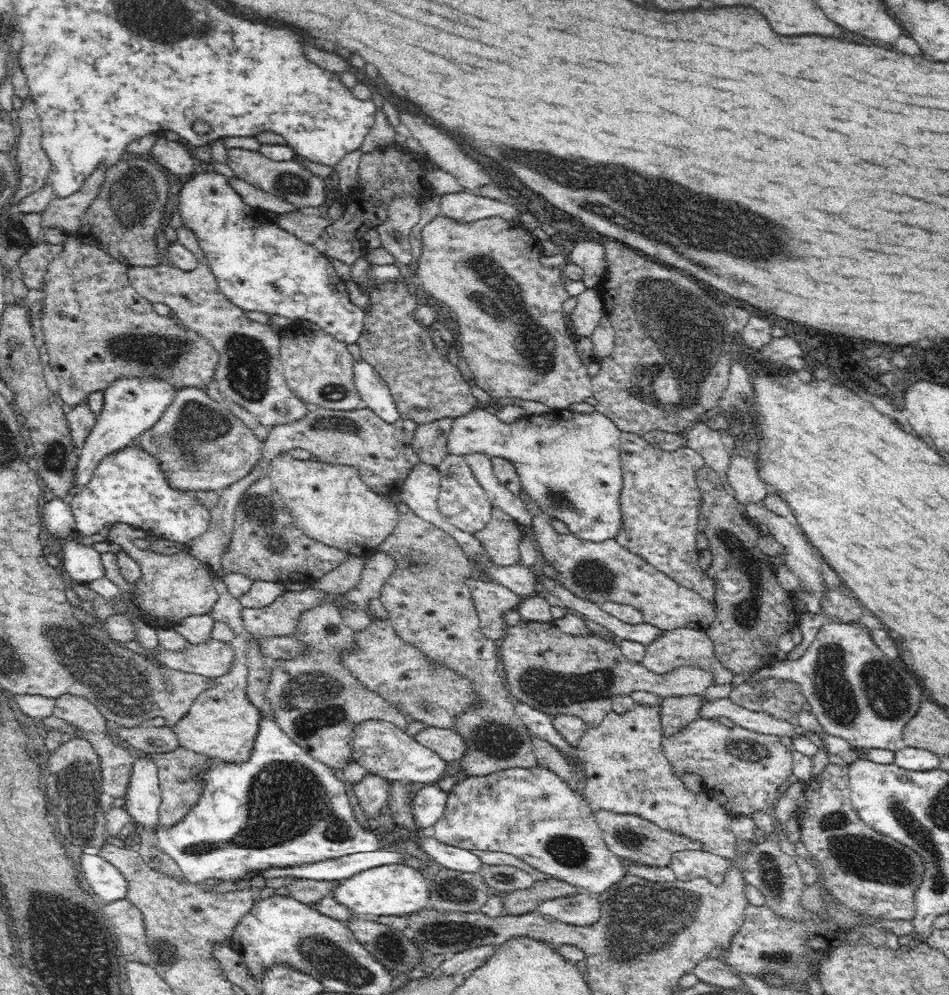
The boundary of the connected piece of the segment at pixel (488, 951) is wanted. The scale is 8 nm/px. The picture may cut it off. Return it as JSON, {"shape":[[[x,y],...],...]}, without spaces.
{"shape":[[[494,946],[466,947],[465,950],[458,951],[449,960],[445,960],[438,968],[437,974],[464,976],[465,978],[476,968],[480,968],[494,952]]]}

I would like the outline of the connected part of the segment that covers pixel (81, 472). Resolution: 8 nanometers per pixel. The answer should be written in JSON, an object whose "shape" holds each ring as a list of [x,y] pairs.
{"shape":[[[122,377],[118,381],[112,382],[104,393],[104,412],[102,416],[96,418],[92,434],[88,434],[88,440],[84,448],[78,450],[75,485],[76,490],[72,496],[76,496],[80,490],[92,482],[92,474],[98,463],[111,452],[123,449],[128,446],[134,438],[144,434],[146,430],[151,430],[152,426],[163,418],[164,410],[174,402],[178,388],[165,380],[154,377]]]}

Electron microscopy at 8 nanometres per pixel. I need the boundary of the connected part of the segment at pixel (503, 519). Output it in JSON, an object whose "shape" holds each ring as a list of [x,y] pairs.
{"shape":[[[493,507],[488,526],[474,534],[489,552],[489,564],[510,566],[520,560],[520,524],[504,511]]]}

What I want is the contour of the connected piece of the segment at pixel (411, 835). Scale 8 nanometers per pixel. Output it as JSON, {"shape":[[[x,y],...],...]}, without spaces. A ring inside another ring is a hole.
{"shape":[[[261,713],[259,731],[248,761],[232,763],[210,757],[208,763],[212,766],[208,766],[207,773],[204,772],[199,778],[202,792],[198,802],[176,826],[166,829],[158,824],[161,803],[160,771],[152,755],[135,759],[130,784],[123,799],[124,808],[131,814],[134,823],[142,824],[146,829],[157,829],[158,846],[175,860],[190,883],[203,886],[219,882],[236,884],[242,880],[251,881],[260,872],[270,868],[310,866],[316,862],[336,860],[358,852],[390,851],[392,846],[400,842],[415,842],[424,854],[449,870],[468,874],[476,874],[480,870],[482,862],[476,853],[448,846],[427,830],[408,830],[398,825],[377,830],[362,825],[354,814],[346,784],[336,777],[335,770],[310,757],[308,752],[282,730],[275,717],[270,715],[264,716]]]}

